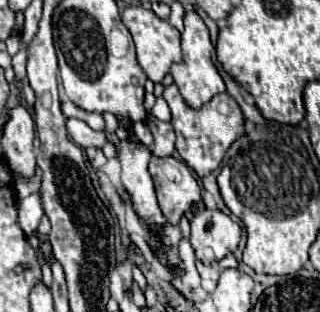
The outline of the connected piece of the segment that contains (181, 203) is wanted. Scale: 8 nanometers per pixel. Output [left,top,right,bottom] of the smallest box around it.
[150,156,200,226]

